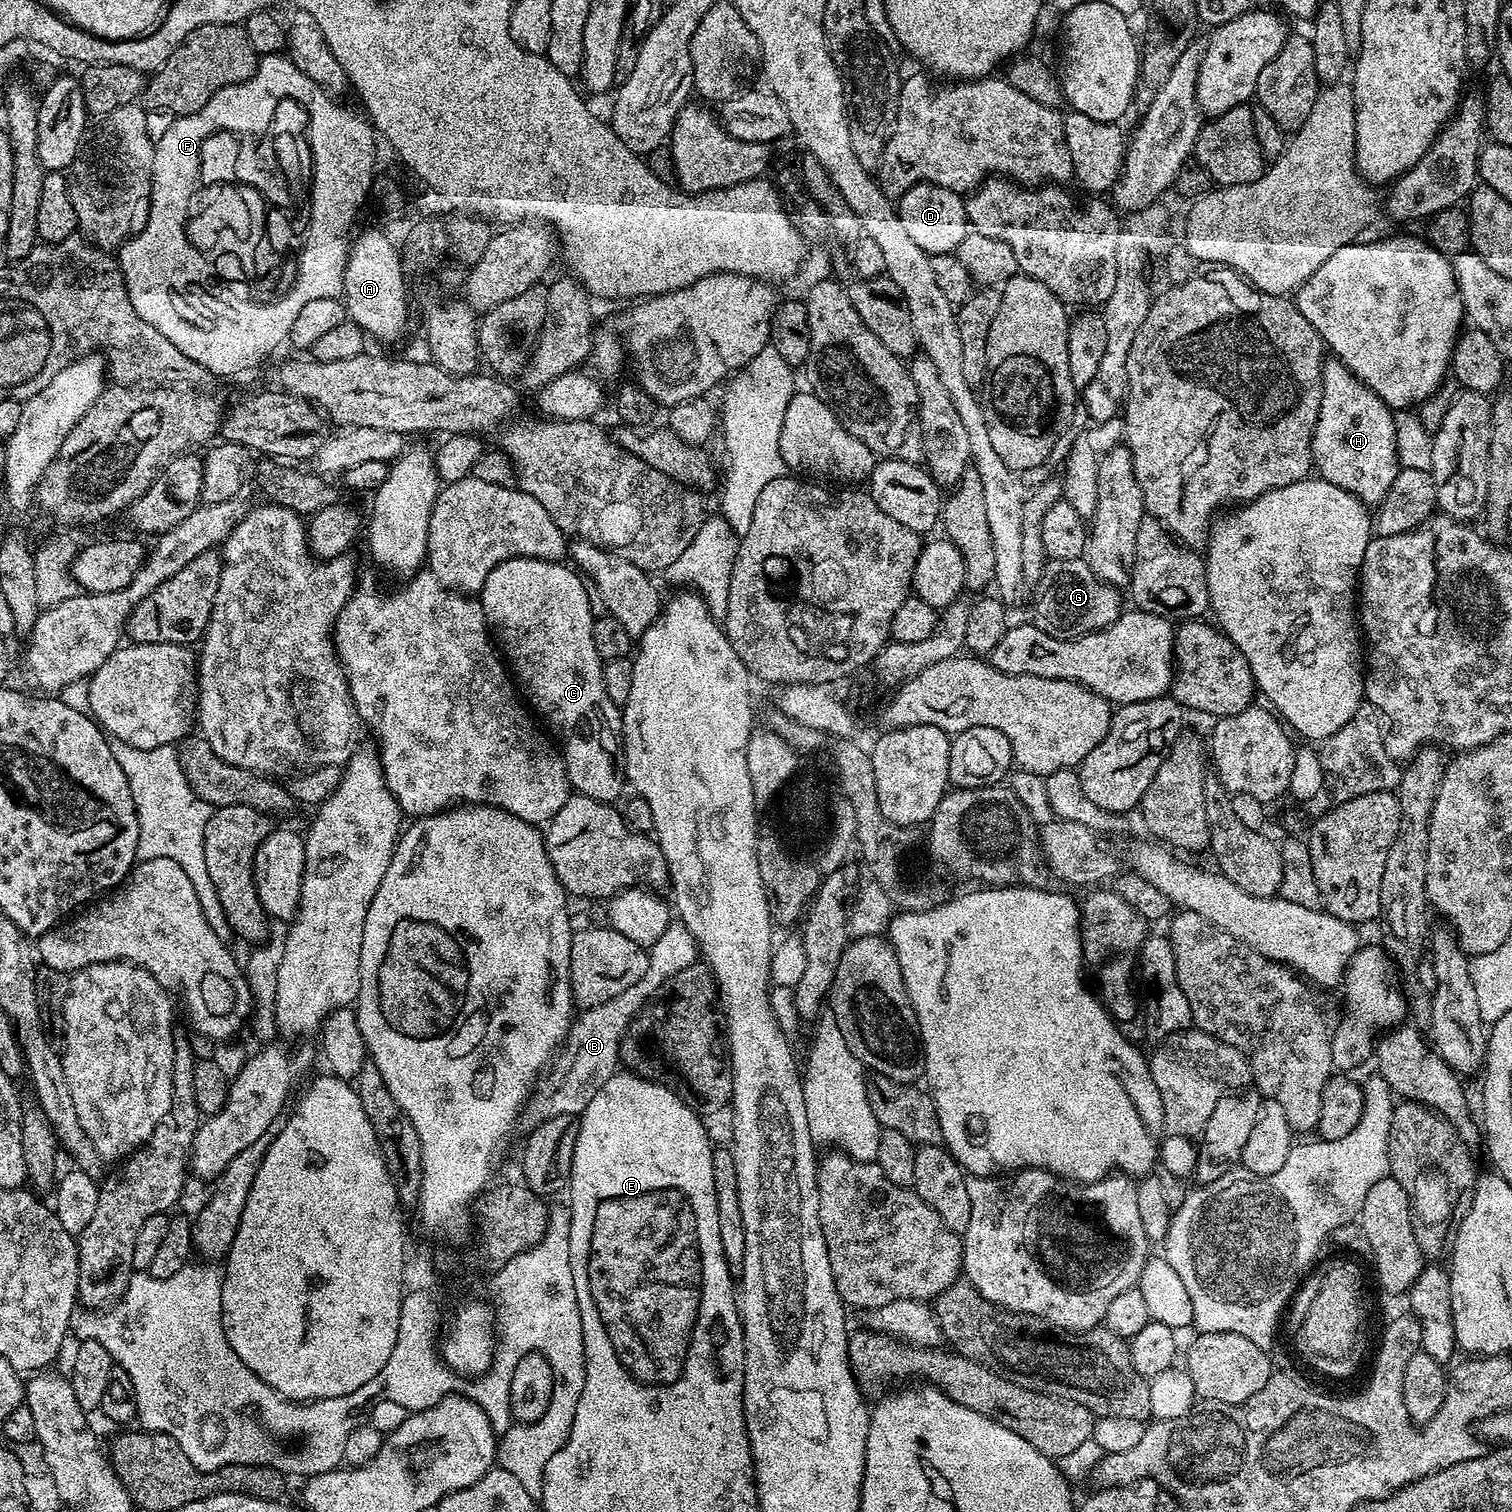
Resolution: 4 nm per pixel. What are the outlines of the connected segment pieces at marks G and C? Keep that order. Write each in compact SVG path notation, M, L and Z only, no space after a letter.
M1084 558L1049 560L1039 582L1034 586L1034 592L1037 592L1034 622L1042 630L1046 630L1046 634L1063 640L1074 640L1088 632L1109 628L1122 611L1121 589L1099 580Z
M519 556L494 566L494 570L486 574L486 582L480 587L478 599L484 611L484 620L503 659L510 665L518 684L520 679L522 692L524 687L523 695L532 699L531 707L536 707L556 731L555 739L562 749L569 785L579 795L616 802L620 791L626 788L622 759L624 745L620 733L622 712L610 694L606 694L605 661L600 659L598 650L594 650L594 613L588 589L589 585L582 579L581 573L567 563Z

